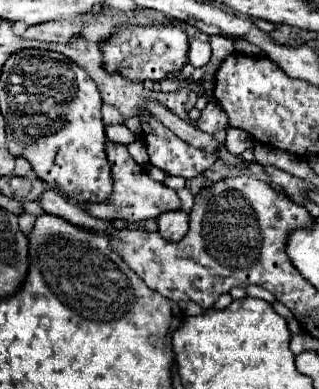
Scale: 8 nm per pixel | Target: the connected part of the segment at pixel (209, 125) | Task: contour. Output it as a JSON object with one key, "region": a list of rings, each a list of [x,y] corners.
{"region":[[[211,101],[201,111],[201,117],[199,117],[199,129],[201,131],[213,135],[219,129],[227,129],[227,125],[229,125],[229,119],[227,119],[225,111],[221,111],[221,105],[217,101]]]}

